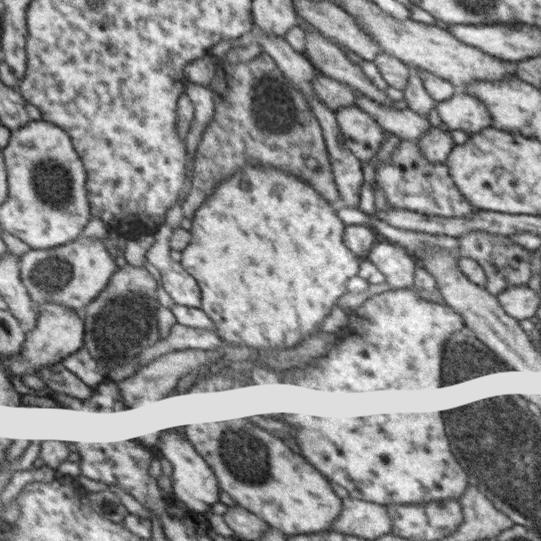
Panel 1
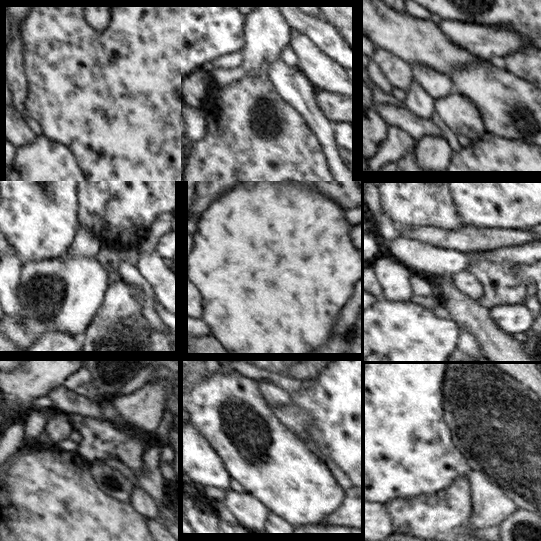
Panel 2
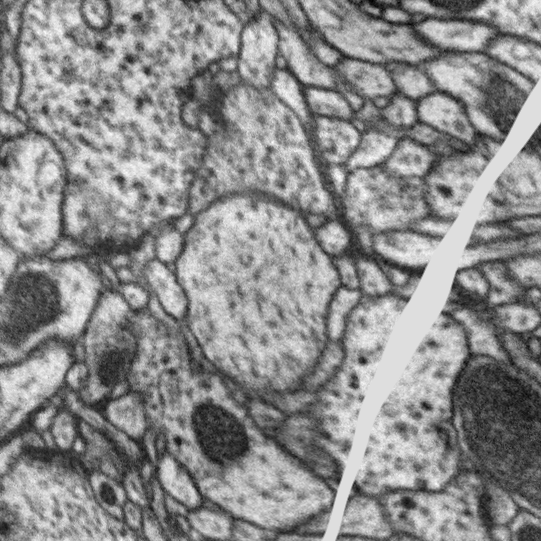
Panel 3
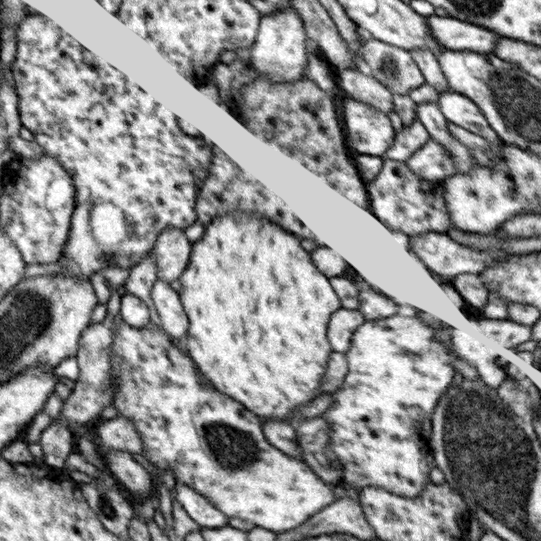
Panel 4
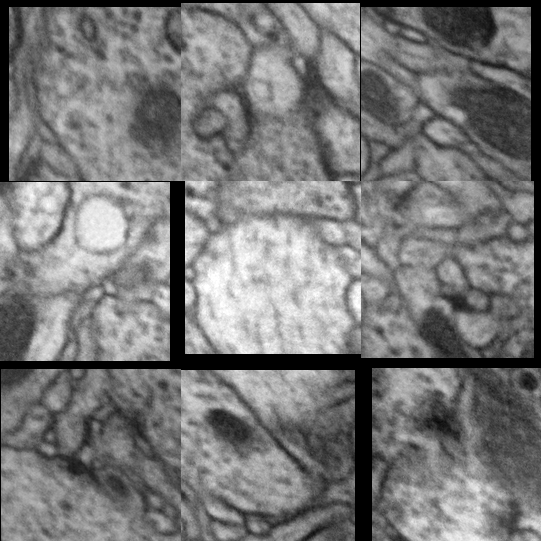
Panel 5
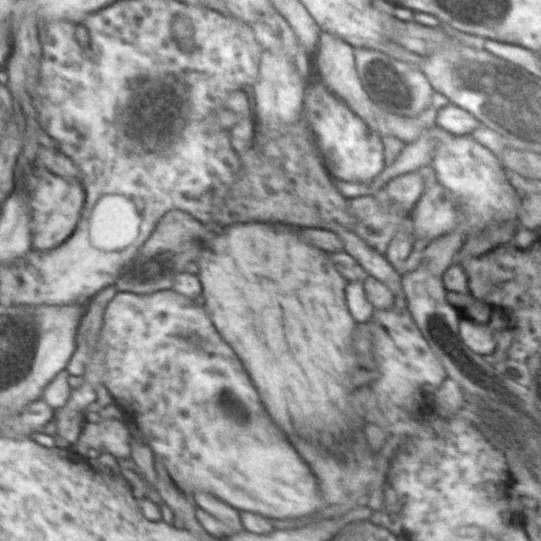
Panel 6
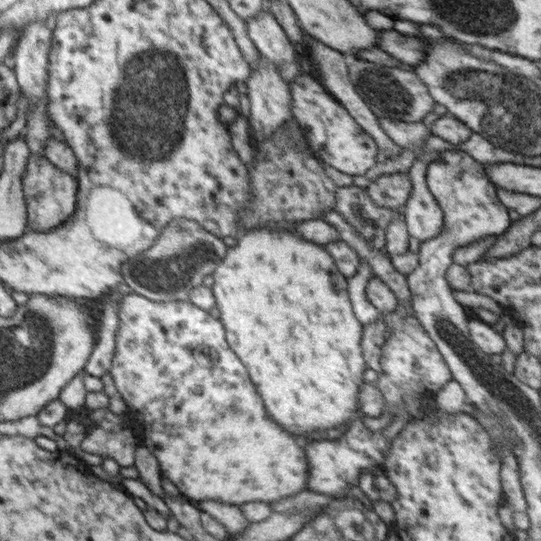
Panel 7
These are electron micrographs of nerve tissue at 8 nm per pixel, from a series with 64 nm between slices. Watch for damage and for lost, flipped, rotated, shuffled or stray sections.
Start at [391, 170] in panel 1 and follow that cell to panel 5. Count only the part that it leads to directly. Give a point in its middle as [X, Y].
[369, 213]

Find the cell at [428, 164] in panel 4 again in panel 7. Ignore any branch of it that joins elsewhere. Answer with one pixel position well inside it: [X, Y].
[390, 191]

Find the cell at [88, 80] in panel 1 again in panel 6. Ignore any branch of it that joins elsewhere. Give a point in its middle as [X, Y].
[136, 110]

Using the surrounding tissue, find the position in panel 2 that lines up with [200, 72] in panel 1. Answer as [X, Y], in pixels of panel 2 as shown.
[188, 87]

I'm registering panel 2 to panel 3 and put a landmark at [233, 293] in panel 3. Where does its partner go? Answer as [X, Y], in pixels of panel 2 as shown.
[250, 288]

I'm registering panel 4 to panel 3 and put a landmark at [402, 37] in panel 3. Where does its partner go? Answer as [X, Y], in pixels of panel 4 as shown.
[427, 30]

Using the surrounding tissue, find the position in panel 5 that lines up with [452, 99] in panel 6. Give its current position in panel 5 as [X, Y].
[438, 113]

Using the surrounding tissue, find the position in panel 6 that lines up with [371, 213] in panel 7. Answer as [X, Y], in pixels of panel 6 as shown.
[375, 223]

